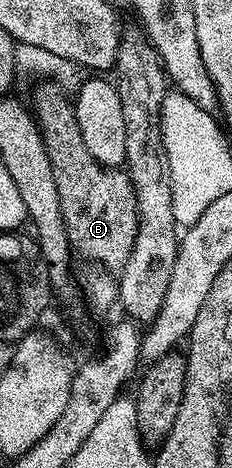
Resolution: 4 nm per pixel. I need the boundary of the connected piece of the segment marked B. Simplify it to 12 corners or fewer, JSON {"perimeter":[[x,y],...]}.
{"perimeter":[[42,83],[32,109],[68,239],[120,271],[138,227],[121,168],[98,165],[73,100]]}

